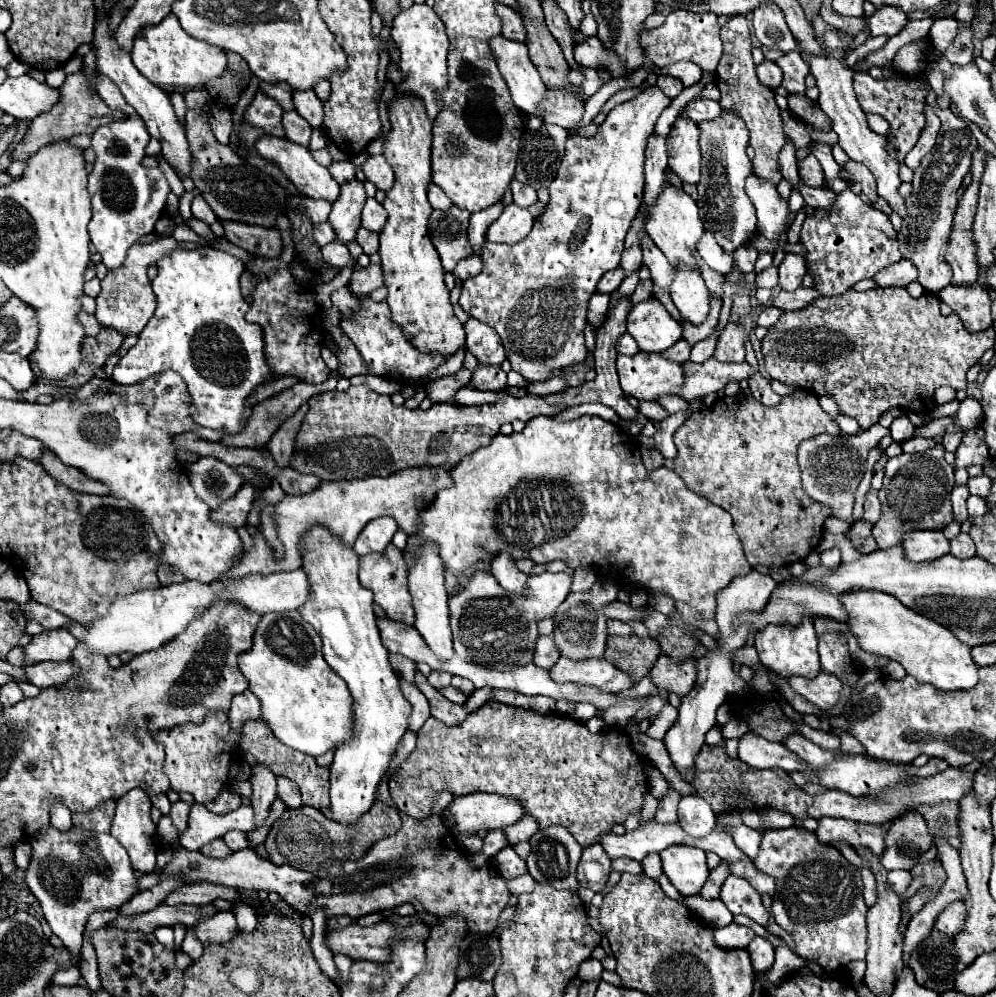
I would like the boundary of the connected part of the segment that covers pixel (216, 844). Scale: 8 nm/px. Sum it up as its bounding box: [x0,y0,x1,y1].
[201,839,233,857]

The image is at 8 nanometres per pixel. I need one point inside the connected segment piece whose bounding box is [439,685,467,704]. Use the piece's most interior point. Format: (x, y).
(451, 693)

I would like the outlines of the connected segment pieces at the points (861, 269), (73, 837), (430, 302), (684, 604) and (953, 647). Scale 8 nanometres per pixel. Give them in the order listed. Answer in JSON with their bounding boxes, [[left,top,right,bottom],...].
[[801,189,903,297],[25,825,137,955],[381,95,465,355],[415,415,751,629],[843,589,979,691]]

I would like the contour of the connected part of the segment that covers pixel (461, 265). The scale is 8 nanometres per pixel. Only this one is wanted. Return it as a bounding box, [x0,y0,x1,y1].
[453,255,483,281]

